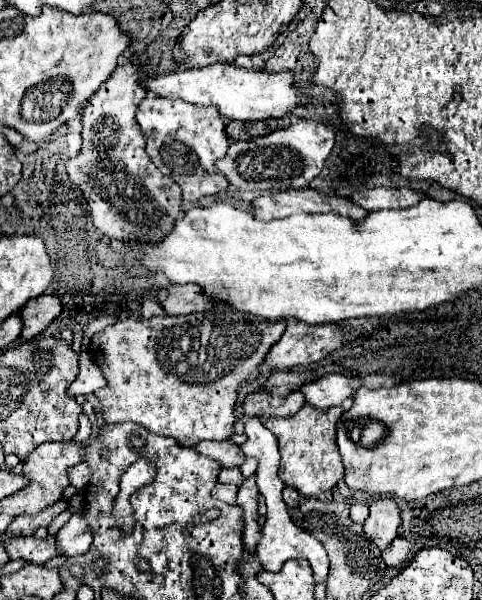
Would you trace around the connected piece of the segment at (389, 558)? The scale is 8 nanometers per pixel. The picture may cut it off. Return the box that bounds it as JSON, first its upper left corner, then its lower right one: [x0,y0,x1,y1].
[381,536,411,574]

